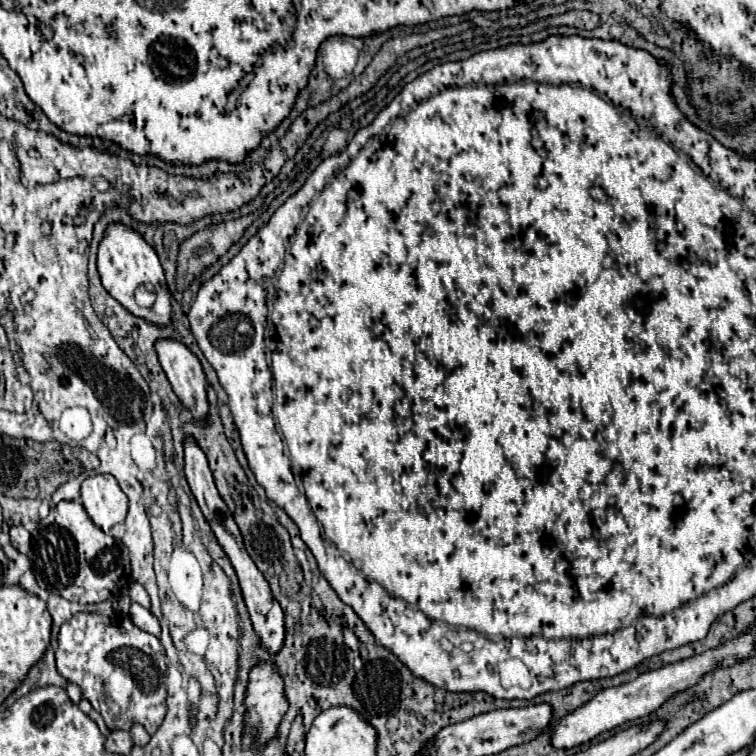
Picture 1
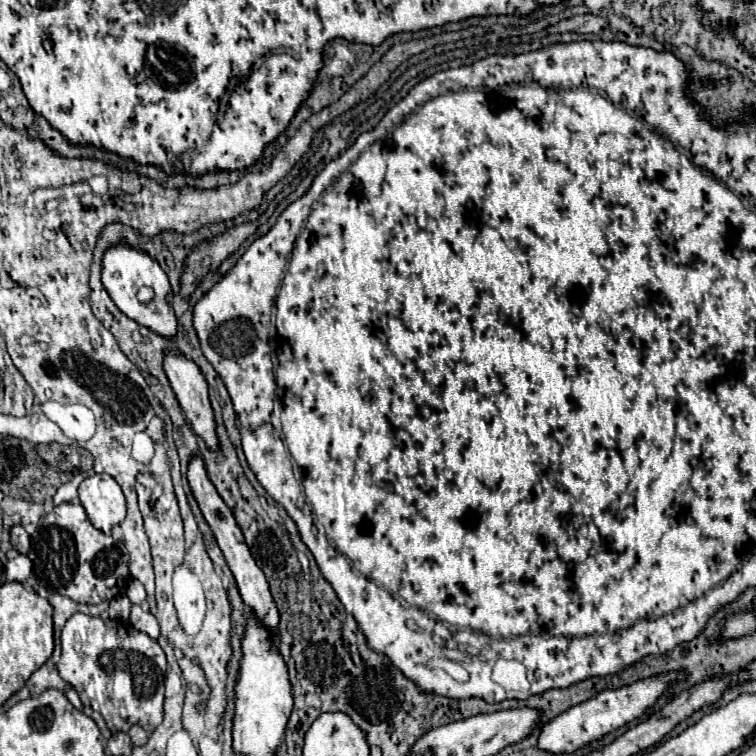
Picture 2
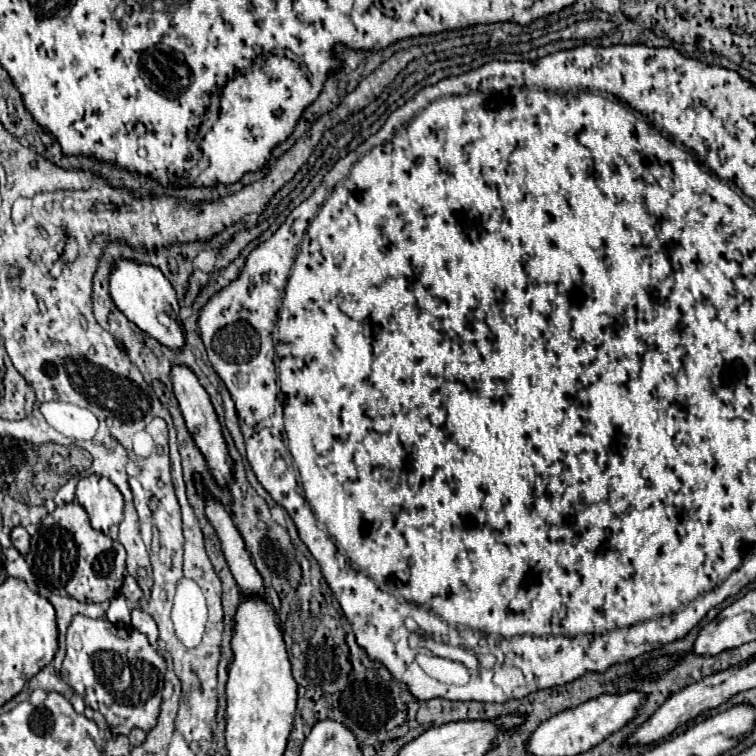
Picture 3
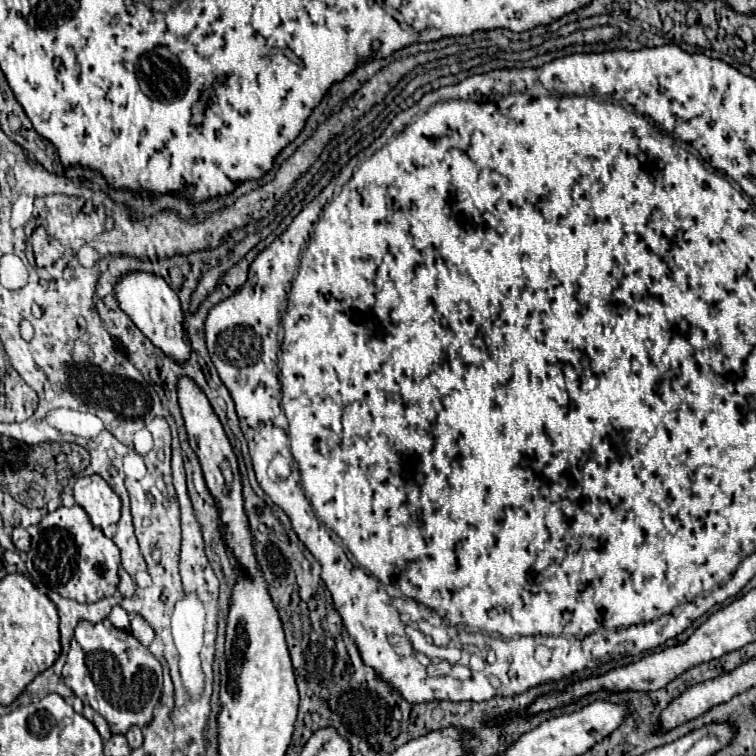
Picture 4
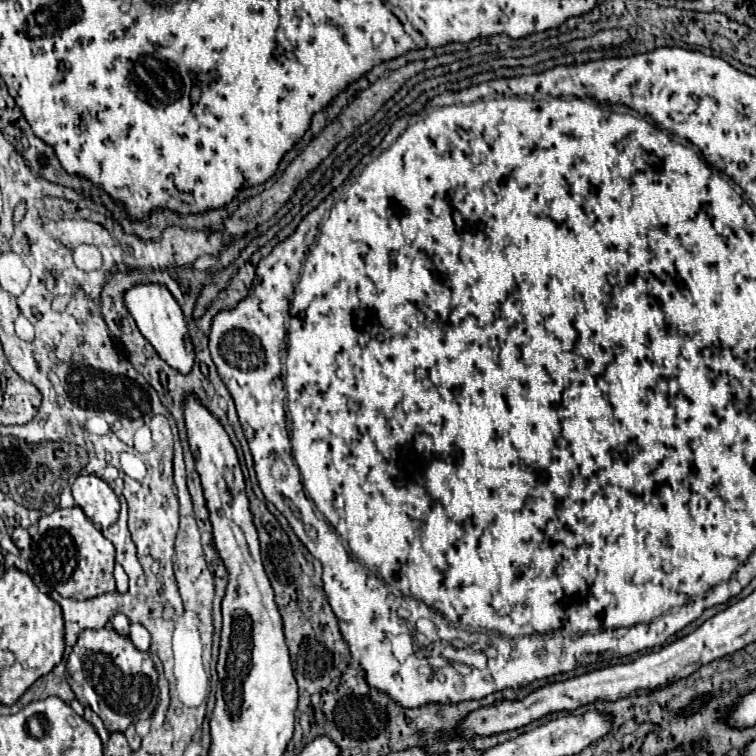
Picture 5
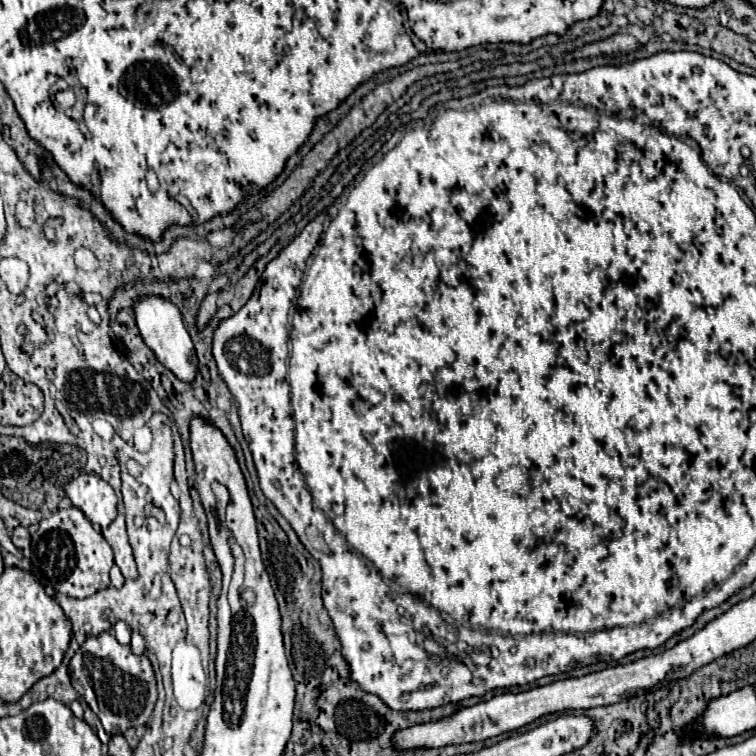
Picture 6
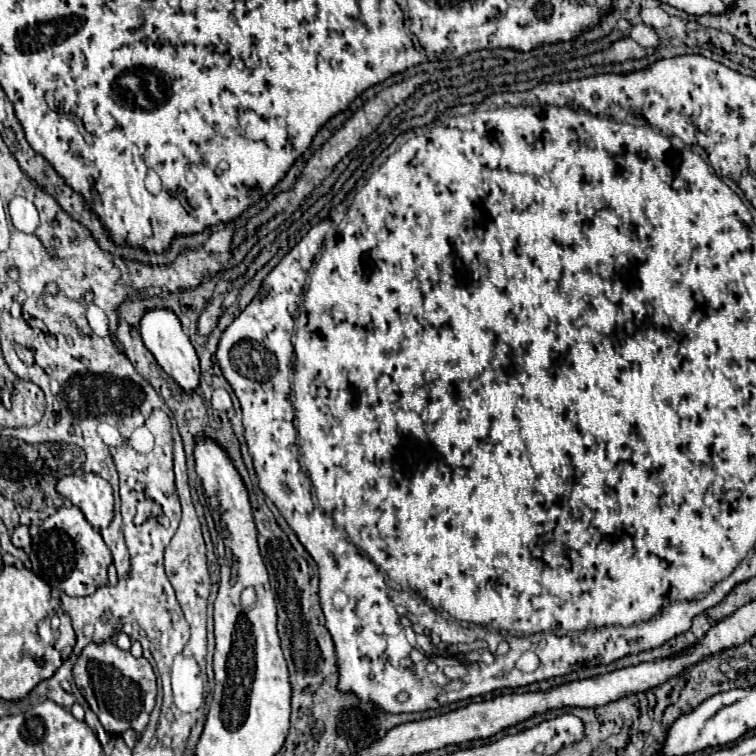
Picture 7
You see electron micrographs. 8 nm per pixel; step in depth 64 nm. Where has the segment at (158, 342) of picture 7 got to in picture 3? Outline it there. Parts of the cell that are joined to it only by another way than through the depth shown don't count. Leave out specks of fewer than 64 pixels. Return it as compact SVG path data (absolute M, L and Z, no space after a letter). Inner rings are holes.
M120 258L114 262L110 270L110 296L116 308L132 320L140 330L150 334L152 338L160 340L168 348L182 348L184 346L184 330L178 318L178 298L172 284L160 272L160 268L150 264L140 264L136 260Z

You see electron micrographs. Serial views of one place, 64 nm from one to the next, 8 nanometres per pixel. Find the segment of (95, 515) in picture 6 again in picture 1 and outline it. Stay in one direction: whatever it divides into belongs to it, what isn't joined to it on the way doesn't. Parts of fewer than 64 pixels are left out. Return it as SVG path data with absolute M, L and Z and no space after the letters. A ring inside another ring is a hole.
M112 474L86 478L82 484L82 502L92 522L104 532L110 532L112 526L124 522L128 512L128 498Z

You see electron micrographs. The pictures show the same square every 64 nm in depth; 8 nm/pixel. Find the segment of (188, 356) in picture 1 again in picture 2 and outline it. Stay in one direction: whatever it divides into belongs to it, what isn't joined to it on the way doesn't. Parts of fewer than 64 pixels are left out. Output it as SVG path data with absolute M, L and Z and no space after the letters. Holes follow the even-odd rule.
M164 352L164 372L172 384L172 390L182 406L182 410L186 412L186 416L190 418L192 430L204 440L204 444L208 444L208 448L216 448L218 440L216 440L216 420L214 420L214 412L208 400L208 384L200 372L200 368L196 366L194 360L186 358L180 352Z

